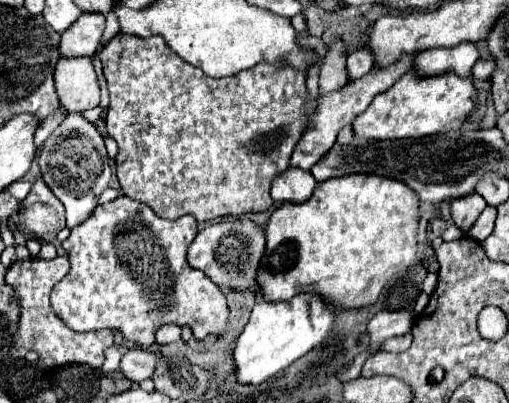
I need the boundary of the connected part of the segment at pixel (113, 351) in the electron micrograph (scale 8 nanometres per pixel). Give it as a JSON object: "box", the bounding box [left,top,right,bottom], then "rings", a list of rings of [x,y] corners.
{"box":[103,346,127,374],"rings":[[[111,346],[105,350],[105,364],[103,364],[103,372],[109,374],[109,372],[117,372],[119,370],[119,364],[121,364],[121,358],[127,354],[127,348],[125,346]]]}

